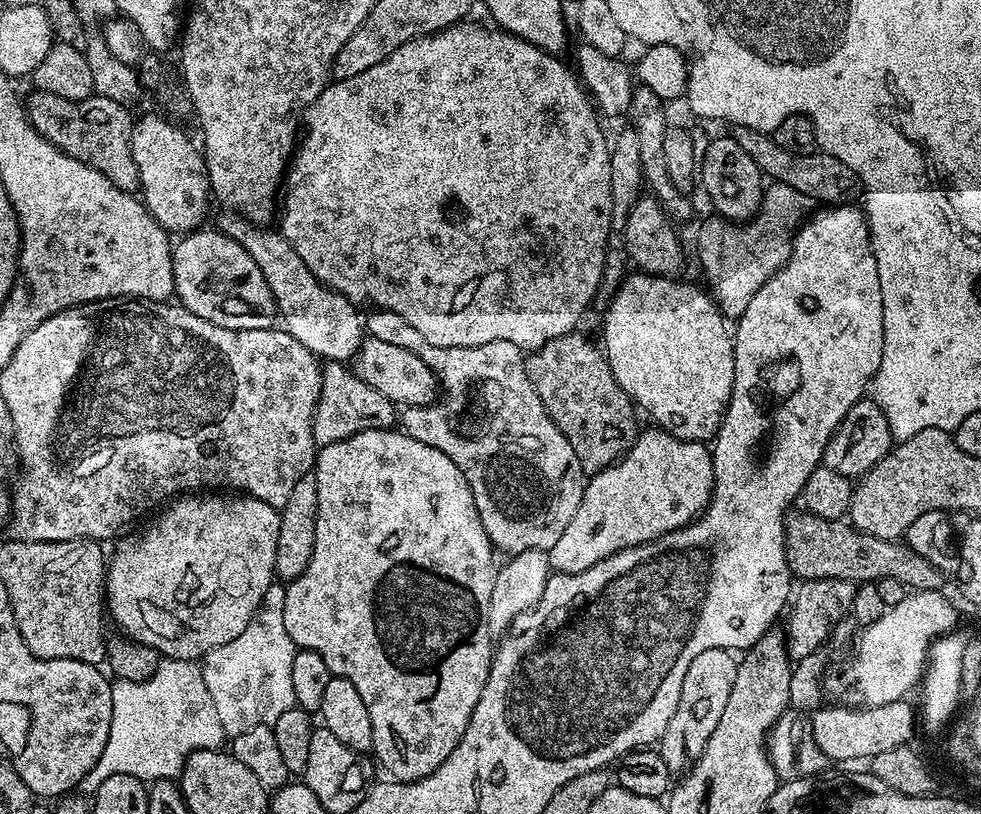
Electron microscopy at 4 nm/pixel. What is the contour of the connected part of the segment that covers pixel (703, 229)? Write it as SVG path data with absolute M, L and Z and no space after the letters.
M772 182L764 189L760 209L747 223L723 218L701 222L696 232L696 256L708 279L707 287L729 321L739 320L746 306L750 306L750 298L779 270L782 254L791 252L794 237L813 204L809 196L794 190L794 186Z

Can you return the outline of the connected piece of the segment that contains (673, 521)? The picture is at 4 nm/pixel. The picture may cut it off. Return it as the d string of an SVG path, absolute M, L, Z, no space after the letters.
M659 426L651 427L637 435L635 442L616 463L595 473L585 483L582 502L574 518L570 518L558 542L547 549L548 567L553 573L586 570L610 558L615 552L645 544L686 527L708 507L714 486L714 466L709 445L699 440L680 440Z

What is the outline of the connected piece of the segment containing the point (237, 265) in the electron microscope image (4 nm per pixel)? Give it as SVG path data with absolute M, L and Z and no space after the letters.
M204 231L189 232L177 239L180 241L175 241L172 250L175 299L183 304L186 310L198 314L198 318L206 318L206 322L214 322L214 326L226 326L230 330L262 330L273 327L278 320L276 303L262 270L258 270L258 262L254 262L254 258L250 258L247 250L225 232Z

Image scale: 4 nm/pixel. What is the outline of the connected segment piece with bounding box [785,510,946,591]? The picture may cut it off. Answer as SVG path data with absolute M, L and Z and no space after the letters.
M799 511L789 513L785 519L787 562L797 579L842 580L855 584L896 580L913 591L941 591L945 587L946 577L921 555L915 554L907 543L866 535L845 519L818 518L810 511Z

